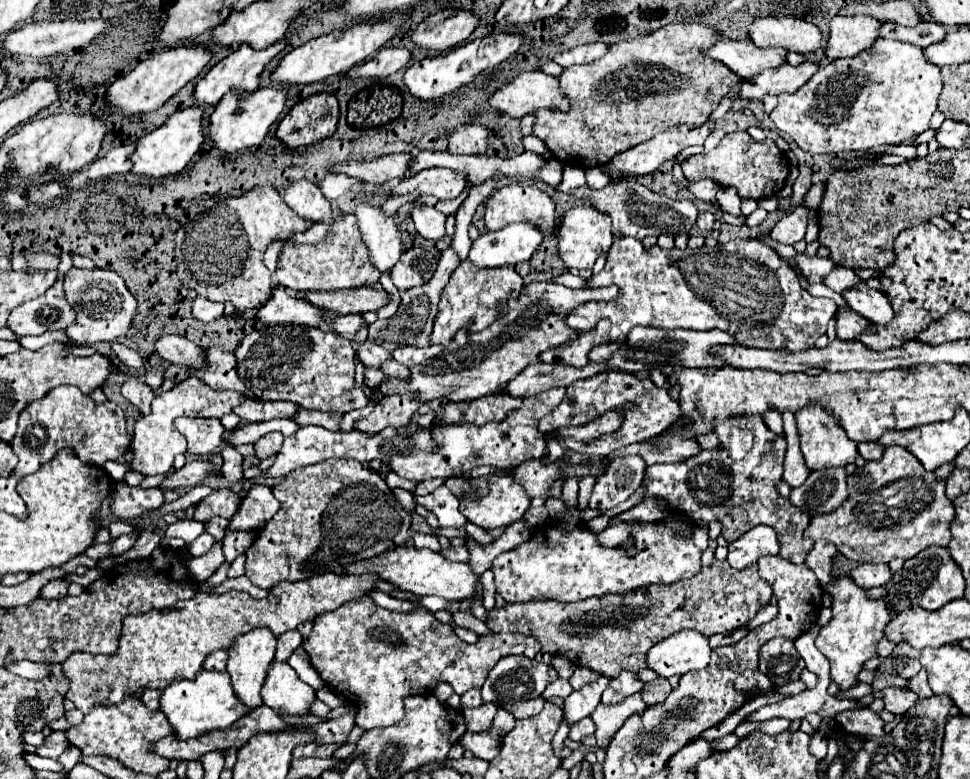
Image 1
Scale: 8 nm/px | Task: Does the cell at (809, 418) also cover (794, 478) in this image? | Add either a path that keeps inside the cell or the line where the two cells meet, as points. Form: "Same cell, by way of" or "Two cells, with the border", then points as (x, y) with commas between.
Two cells, with the border (795, 413), (796, 425), (799, 431), (800, 438), (800, 449), (803, 453), (806, 465), (809, 467), (809, 470), (812, 471)

